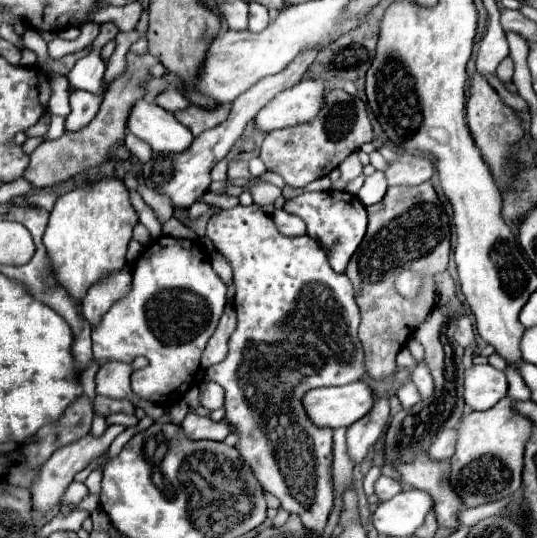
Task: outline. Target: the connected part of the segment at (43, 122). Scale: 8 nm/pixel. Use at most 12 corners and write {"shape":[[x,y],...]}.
{"shape":[[44,114],[36,126],[26,130],[26,136],[44,136],[50,116]]}

